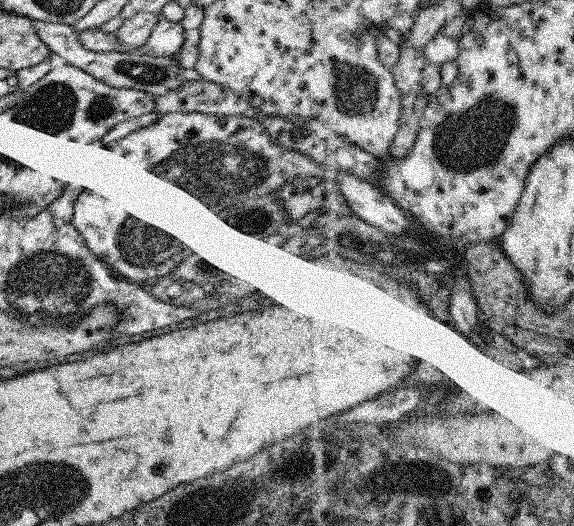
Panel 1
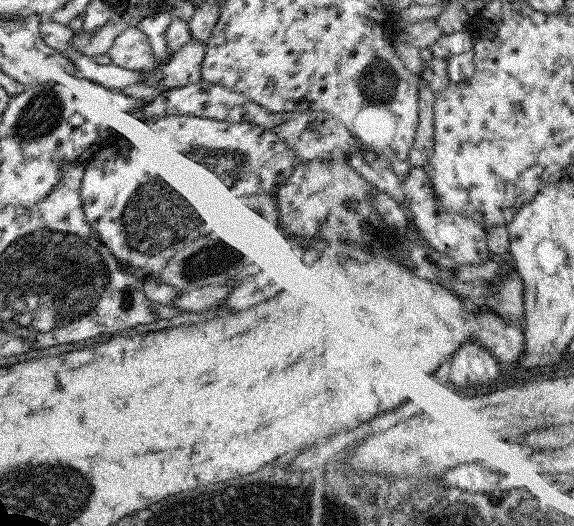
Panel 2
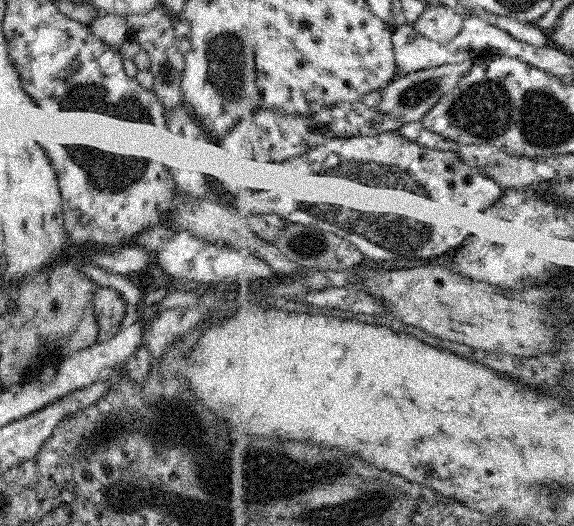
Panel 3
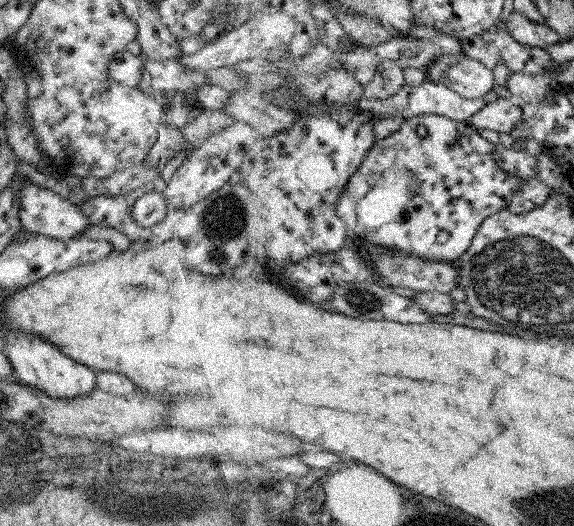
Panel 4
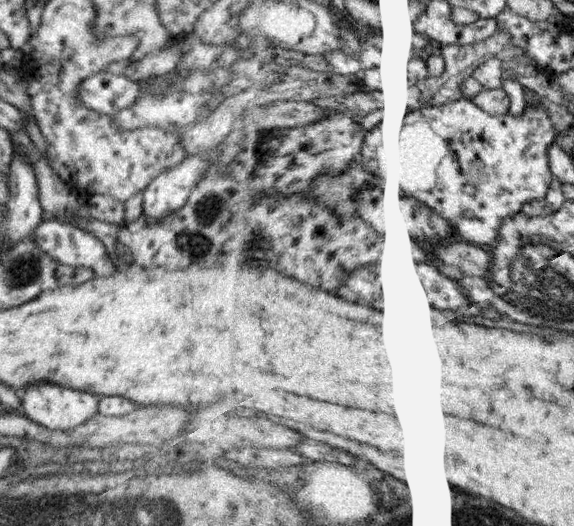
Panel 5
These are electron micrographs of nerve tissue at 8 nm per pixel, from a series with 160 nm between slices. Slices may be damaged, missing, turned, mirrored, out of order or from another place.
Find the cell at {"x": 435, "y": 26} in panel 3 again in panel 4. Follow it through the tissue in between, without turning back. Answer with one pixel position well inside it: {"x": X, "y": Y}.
{"x": 471, "y": 79}

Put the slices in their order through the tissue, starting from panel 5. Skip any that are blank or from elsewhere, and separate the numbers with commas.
5, 4, 2, 1, 3

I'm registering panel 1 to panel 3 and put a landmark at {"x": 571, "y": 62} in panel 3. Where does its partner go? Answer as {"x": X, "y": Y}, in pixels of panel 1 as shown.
{"x": 16, "y": 69}

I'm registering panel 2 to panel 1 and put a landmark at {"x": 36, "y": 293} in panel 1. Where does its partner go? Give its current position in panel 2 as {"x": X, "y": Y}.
{"x": 34, "y": 283}

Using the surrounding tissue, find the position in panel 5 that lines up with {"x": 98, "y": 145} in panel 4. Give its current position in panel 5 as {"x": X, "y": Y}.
{"x": 95, "y": 168}

